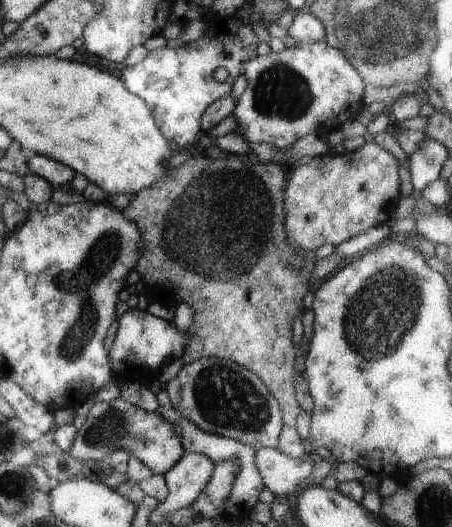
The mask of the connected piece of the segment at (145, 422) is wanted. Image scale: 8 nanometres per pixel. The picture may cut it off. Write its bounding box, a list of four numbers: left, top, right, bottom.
[66,397,184,476]

